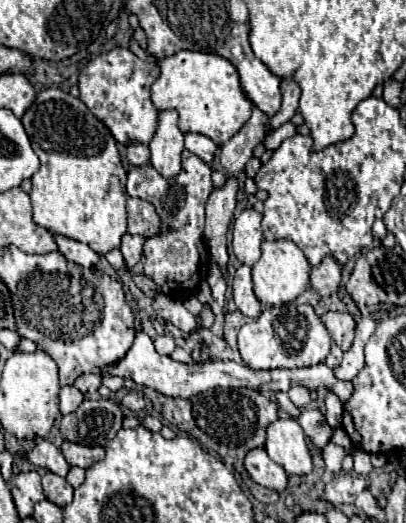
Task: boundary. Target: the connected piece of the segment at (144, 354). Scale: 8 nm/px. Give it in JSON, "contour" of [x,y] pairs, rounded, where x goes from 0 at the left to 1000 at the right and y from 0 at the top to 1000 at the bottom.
{"contour":[[[340,635],[315,677],[296,692],[256,704],[256,715],[325,723],[335,734],[365,738],[365,742],[374,742],[404,757],[424,757],[424,761],[473,761],[493,750],[517,746],[517,742],[626,742],[626,746],[709,750],[714,738],[754,738],[764,750],[783,746],[783,742],[803,742],[818,753],[828,753],[837,761],[837,769],[852,769],[852,761],[862,761],[862,753],[872,750],[867,730],[828,723],[823,711],[803,696],[783,696],[773,704],[764,700],[764,704],[655,707],[650,711],[650,707],[621,707],[621,704],[586,696],[586,692],[571,692],[571,688],[507,688],[507,692],[478,692],[478,696],[433,692],[419,681],[394,681],[379,669],[379,658],[360,635]]]}

